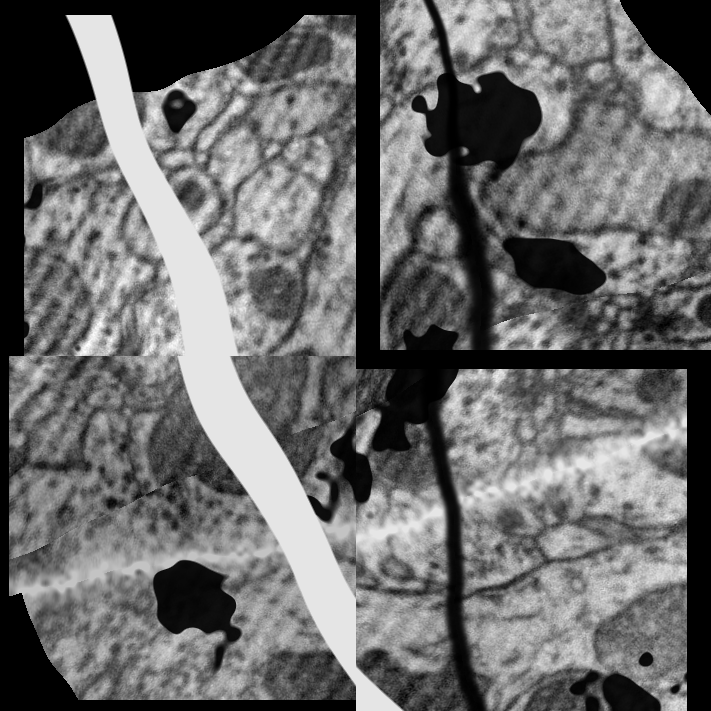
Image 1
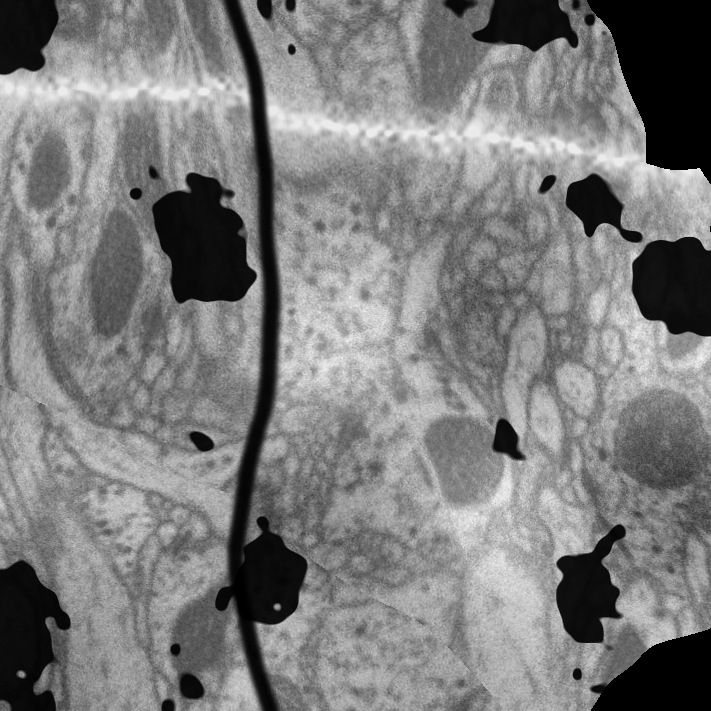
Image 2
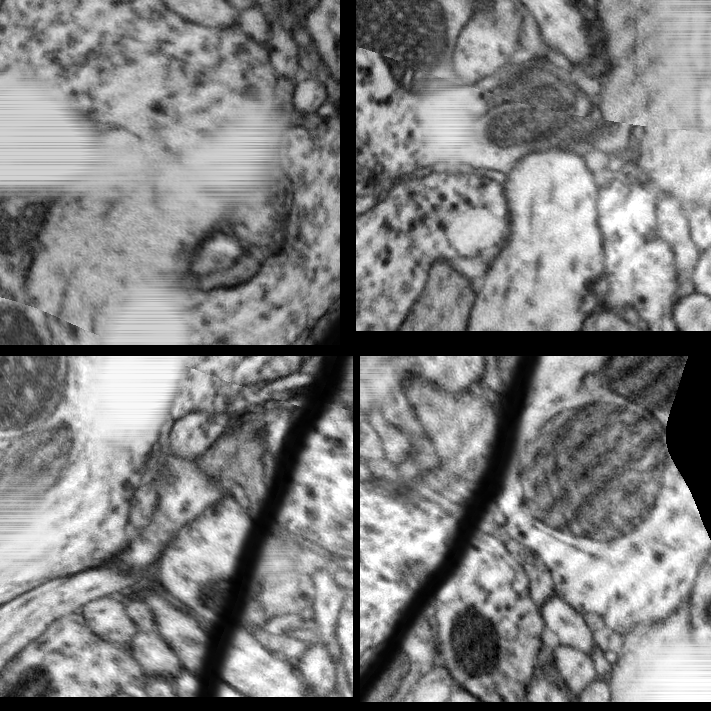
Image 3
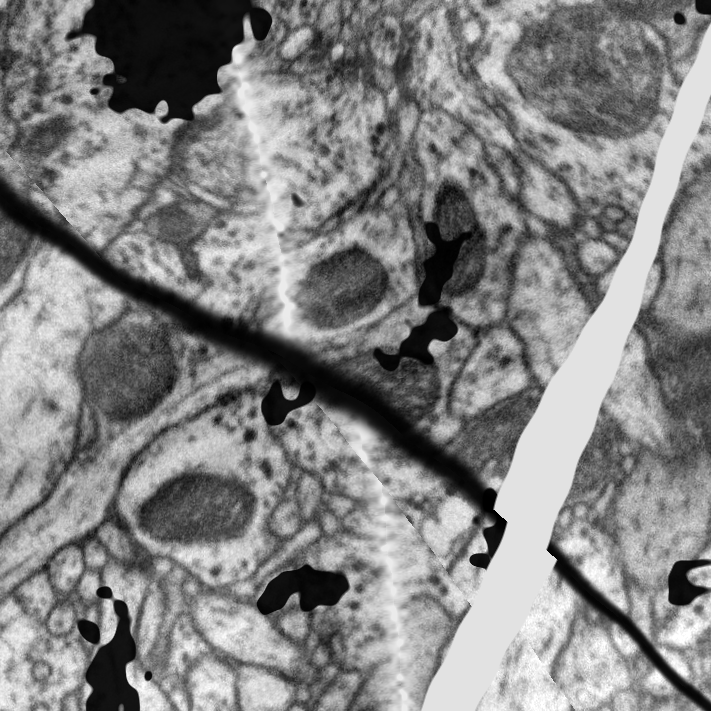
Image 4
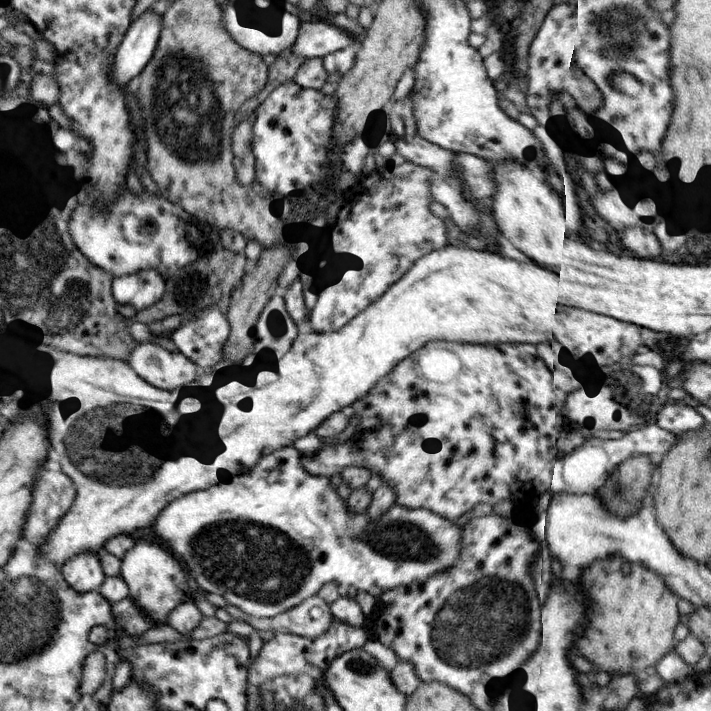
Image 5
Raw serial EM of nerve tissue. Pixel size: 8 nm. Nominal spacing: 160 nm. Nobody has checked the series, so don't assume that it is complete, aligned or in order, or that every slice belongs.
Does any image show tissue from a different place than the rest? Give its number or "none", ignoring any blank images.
2

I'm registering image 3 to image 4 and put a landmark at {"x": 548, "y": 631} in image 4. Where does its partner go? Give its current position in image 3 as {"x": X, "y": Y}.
{"x": 557, "y": 318}

